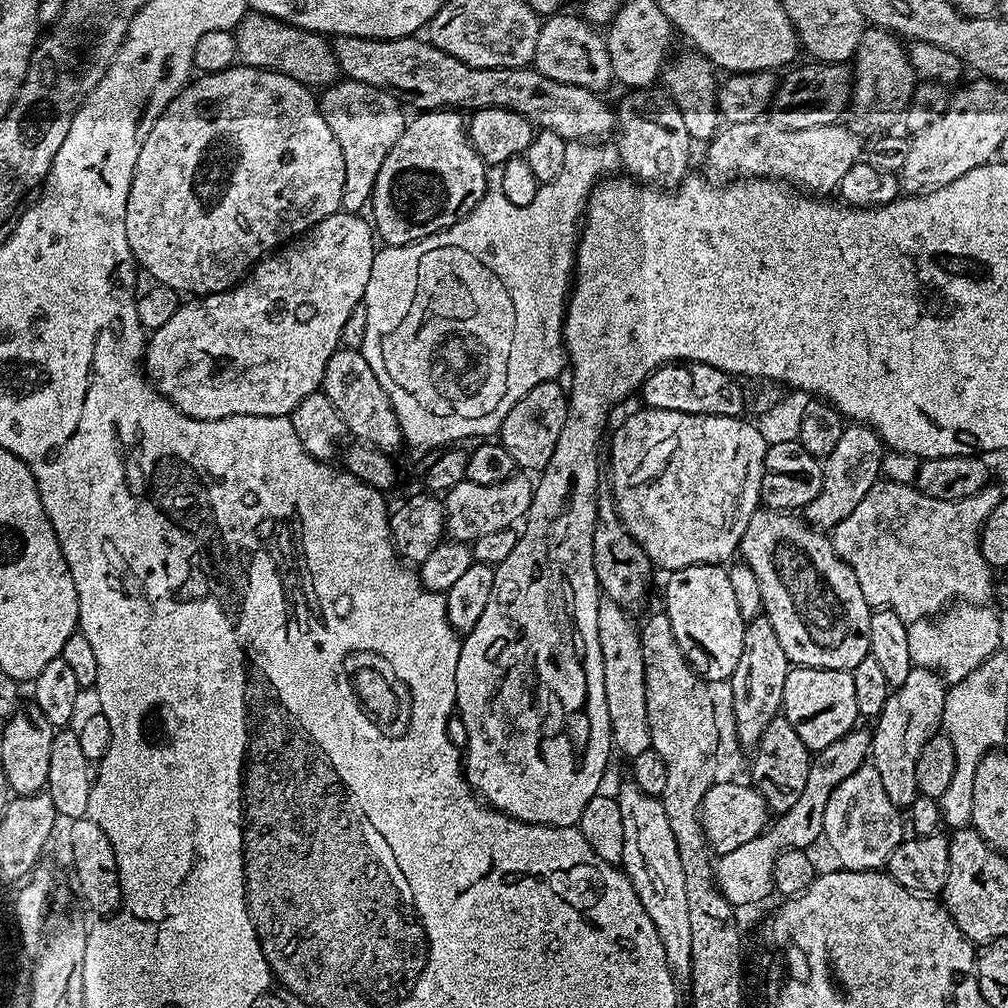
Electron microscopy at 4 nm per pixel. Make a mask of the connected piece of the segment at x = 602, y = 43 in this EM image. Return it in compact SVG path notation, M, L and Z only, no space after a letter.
M552 14L541 23L538 34L538 46L534 46L532 64L546 78L554 78L554 82L566 82L570 86L589 88L591 92L600 94L608 83L613 83L608 41L600 36L595 27L587 20L565 14Z

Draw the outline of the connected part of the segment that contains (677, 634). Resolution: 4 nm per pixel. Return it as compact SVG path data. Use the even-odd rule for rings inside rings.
M691 564L667 573L668 581L664 584L664 606L662 612L668 616L674 638L681 648L689 666L704 681L731 681L742 654L745 620L738 614L738 601L734 599L734 590L730 587L728 568L718 564Z

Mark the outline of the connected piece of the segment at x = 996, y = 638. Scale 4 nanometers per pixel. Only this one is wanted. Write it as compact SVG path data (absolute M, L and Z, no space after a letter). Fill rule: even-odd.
M955 601L937 617L913 620L908 624L909 653L915 667L939 673L945 683L966 678L982 662L1001 649L1002 624L988 604Z

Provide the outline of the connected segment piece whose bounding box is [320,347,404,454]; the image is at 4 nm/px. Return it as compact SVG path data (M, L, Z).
M346 347L337 349L326 364L320 388L335 406L345 429L364 440L362 442L365 445L392 454L403 443L400 423L390 402L388 390L378 382L363 351Z

